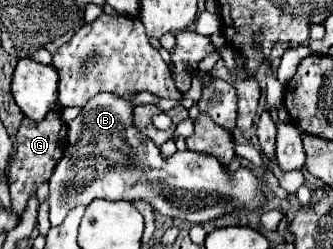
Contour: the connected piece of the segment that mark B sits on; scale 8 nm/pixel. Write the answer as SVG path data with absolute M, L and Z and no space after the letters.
M99 92L83 106L77 120L67 126L67 148L49 180L51 226L63 224L75 206L89 206L95 198L143 200L157 214L191 224L211 222L239 210L265 208L263 184L249 168L231 172L217 158L191 150L163 158L155 142L135 126L133 108L129 100L113 92Z

